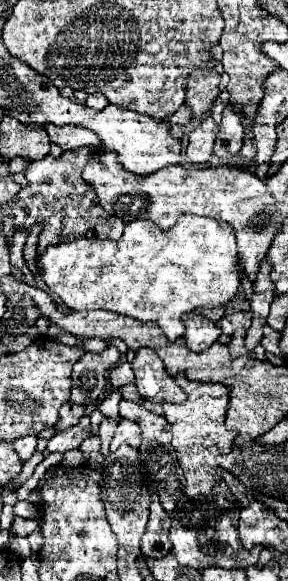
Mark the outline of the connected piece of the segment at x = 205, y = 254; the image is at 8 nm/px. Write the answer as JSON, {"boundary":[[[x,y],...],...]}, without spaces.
{"boundary":[[[182,215],[178,223],[166,233],[156,229],[152,221],[138,219],[126,225],[120,241],[78,237],[74,241],[52,245],[38,257],[38,271],[42,281],[62,299],[68,309],[108,309],[120,315],[136,317],[144,323],[154,321],[164,329],[170,341],[176,341],[184,335],[182,313],[194,311],[198,307],[222,307],[236,295],[240,285],[236,237],[232,227],[198,215]]]}

